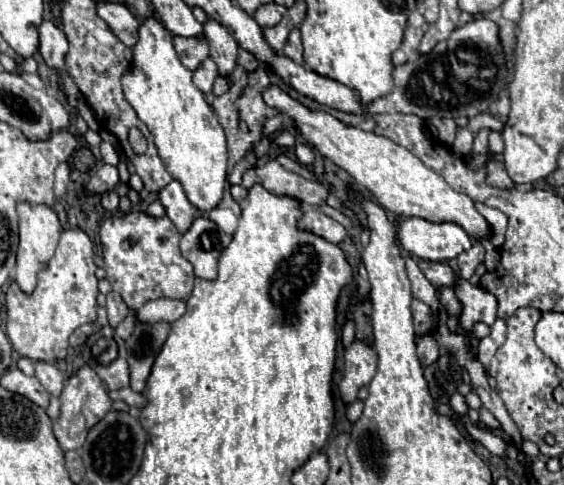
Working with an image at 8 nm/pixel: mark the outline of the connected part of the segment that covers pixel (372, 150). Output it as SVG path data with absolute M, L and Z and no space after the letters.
M277 85L265 87L263 101L269 107L277 109L281 115L293 119L301 137L309 145L313 145L323 157L331 159L337 167L345 169L361 187L369 189L383 209L391 211L395 215L405 215L405 217L415 215L415 217L423 217L423 219L435 221L435 223L453 221L453 223L461 225L471 237L489 235L489 225L477 213L473 199L453 191L441 175L437 175L435 171L425 167L425 163L419 157L415 157L409 149L393 143L389 137L383 137L377 133L367 133L359 127L345 125L331 113L309 109L309 107L301 105L297 99L293 99L291 95L287 95Z

